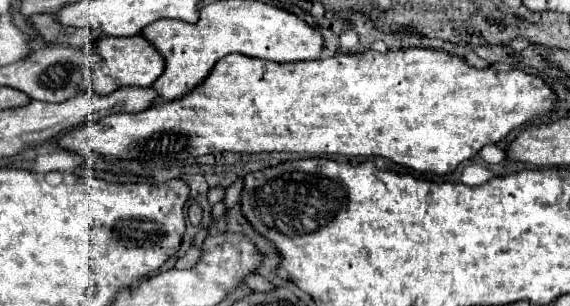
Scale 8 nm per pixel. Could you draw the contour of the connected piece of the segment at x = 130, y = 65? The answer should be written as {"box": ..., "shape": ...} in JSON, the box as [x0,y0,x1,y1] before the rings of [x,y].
{"box":[85,34,165,94],"shape":[[[141,34],[123,36],[123,38],[101,36],[93,44],[93,52],[97,52],[101,56],[101,64],[97,64],[97,68],[93,68],[93,80],[89,80],[89,84],[85,84],[85,88],[91,88],[97,94],[111,94],[113,90],[123,88],[123,86],[151,86],[157,80],[157,76],[161,76],[165,70],[165,58]]]}

